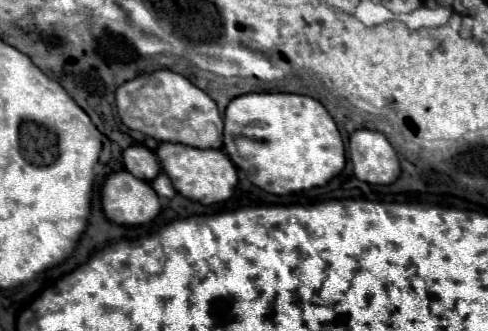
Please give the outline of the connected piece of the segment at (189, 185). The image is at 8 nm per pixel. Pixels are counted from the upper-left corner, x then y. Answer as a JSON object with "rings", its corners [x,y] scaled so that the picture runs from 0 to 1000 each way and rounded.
{"rings":[[[330,432],[322,444],[322,480],[334,517],[346,529],[355,565],[383,601],[408,607],[416,619],[436,619],[465,607],[486,559],[486,517],[473,480],[453,450],[404,450],[359,432]]]}

